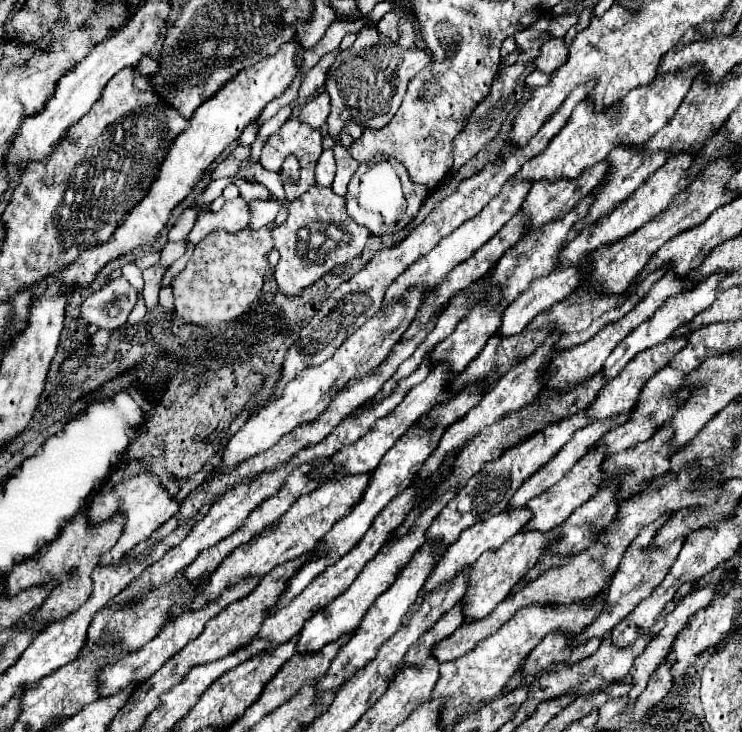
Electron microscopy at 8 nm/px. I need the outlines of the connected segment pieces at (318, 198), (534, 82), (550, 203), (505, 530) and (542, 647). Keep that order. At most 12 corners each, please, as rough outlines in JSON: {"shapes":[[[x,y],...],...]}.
{"shapes":[[[318,186],[272,236],[288,296],[356,258],[368,232]],[[536,70],[526,78],[528,88],[548,84],[550,74]],[[608,162],[574,180],[534,182],[524,212],[540,228],[572,210],[608,172]],[[512,508],[476,522],[446,548],[402,626],[420,600],[482,552],[500,548],[532,512]],[[550,632],[524,662],[524,686],[554,662],[592,656],[600,638],[572,646],[578,634]]]}

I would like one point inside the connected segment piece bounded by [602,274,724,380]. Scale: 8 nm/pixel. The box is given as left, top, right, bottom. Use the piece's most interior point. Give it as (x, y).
(679, 311)

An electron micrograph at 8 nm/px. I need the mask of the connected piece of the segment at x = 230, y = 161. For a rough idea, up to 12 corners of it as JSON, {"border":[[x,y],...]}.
{"border":[[228,156],[212,172],[212,178],[234,176],[240,160]]}

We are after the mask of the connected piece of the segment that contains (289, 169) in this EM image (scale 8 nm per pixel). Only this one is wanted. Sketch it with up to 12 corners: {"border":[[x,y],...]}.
{"border":[[286,158],[282,170],[278,172],[280,184],[288,178],[298,180],[298,160]]}

